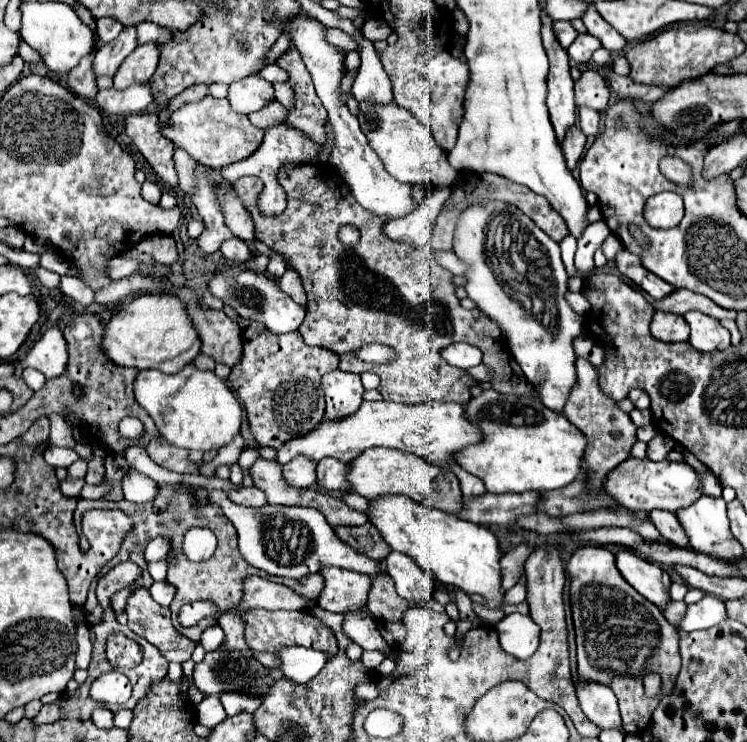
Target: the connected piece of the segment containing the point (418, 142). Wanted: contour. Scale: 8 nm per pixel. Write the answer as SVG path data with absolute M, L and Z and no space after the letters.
M359 103L359 123L361 131L365 131L373 151L383 161L387 173L401 183L431 183L431 185L451 185L457 177L457 171L449 165L447 153L435 143L431 131L419 123L407 109L397 107L397 103Z

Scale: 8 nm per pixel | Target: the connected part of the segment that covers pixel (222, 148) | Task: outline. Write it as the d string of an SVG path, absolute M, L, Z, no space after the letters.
M205 97L201 101L185 103L177 111L173 111L165 125L161 125L161 133L179 149L185 149L197 163L219 169L223 165L247 159L255 153L263 141L263 131L253 127L247 115L241 115L231 109L227 99Z

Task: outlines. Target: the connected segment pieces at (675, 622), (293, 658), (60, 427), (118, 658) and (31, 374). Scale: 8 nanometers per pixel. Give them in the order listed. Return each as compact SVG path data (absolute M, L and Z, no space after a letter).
M671 601L669 607L663 609L667 621L669 621L673 627L679 627L679 621L681 621L681 617L685 615L685 611L687 611L687 603L685 603L685 601Z
M287 647L277 651L281 657L281 671L293 681L293 683L307 683L317 675L323 665L329 661L329 655L315 649L305 647Z
M51 413L49 419L51 419L51 445L57 445L57 447L75 447L77 441L73 439L71 429L65 423L65 419L59 413Z
M115 631L107 637L107 661L119 669L137 667L141 663L139 645L123 631Z
M25 369L23 379L25 379L25 383L27 383L33 391L41 389L41 387L43 387L43 383L47 381L47 379L45 379L45 375L43 375L43 373L39 373L37 369Z

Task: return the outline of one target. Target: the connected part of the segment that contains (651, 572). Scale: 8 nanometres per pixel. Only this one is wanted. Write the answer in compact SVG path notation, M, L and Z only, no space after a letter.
M619 551L615 557L617 557L617 569L635 591L639 591L645 599L655 603L659 609L667 607L667 603L671 601L669 597L671 577L665 569L637 557L631 551Z

